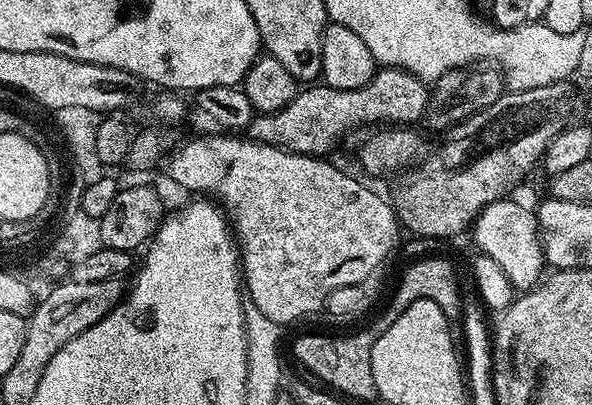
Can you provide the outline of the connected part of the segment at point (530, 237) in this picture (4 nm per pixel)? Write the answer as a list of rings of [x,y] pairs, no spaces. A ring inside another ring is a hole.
[[[507,197],[488,204],[473,221],[470,234],[478,247],[476,249],[492,257],[502,271],[506,271],[506,279],[510,279],[513,290],[527,291],[541,280],[546,262],[535,212],[512,200]]]

